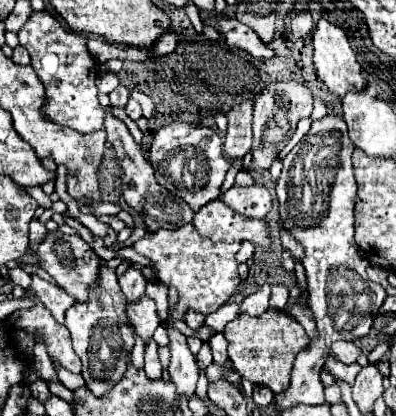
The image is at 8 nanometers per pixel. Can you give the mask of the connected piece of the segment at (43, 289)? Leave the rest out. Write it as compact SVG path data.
M32 277L32 285L30 289L38 295L38 299L44 303L44 307L52 313L52 317L58 321L58 323L64 323L64 313L68 307L72 307L76 301L64 293L58 285L52 285L40 277Z

